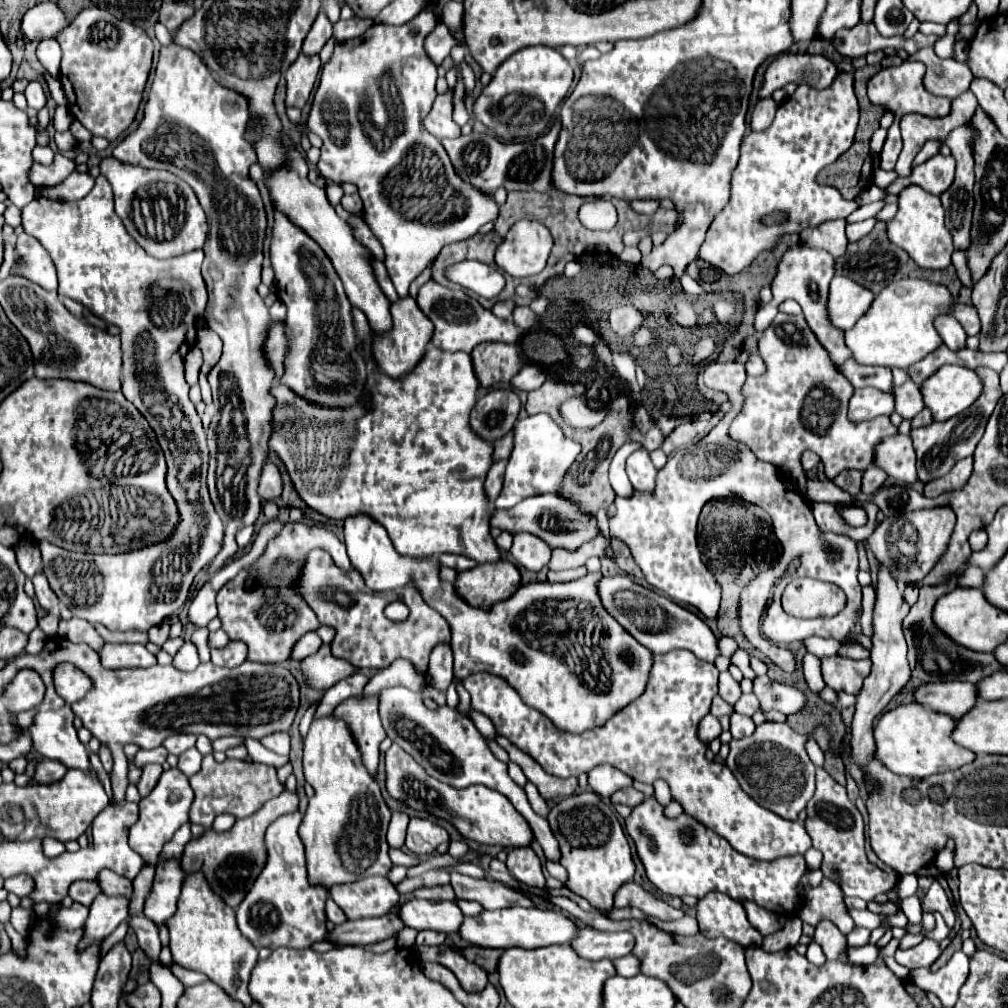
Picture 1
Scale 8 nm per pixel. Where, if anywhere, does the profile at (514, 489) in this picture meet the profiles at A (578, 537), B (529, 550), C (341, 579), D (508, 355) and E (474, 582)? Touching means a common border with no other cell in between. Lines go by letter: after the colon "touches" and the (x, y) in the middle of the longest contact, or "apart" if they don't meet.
A: touches (526, 499)
B: apart
C: apart
D: apart
E: apart

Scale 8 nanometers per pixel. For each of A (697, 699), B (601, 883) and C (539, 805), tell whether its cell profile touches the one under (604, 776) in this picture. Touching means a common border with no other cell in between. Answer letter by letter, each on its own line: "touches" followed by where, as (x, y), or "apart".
A: touches (613, 766)
B: touches (597, 793)
C: apart

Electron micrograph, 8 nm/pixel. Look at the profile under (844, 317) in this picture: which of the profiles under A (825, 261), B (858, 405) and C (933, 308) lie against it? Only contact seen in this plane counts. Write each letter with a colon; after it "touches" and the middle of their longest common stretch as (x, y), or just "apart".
A: touches (828, 308)
B: apart
C: touches (863, 315)

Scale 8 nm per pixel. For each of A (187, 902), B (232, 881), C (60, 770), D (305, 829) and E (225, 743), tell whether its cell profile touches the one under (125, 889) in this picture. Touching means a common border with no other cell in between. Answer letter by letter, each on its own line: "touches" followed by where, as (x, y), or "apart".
A: apart
B: apart
C: apart
D: apart
E: apart

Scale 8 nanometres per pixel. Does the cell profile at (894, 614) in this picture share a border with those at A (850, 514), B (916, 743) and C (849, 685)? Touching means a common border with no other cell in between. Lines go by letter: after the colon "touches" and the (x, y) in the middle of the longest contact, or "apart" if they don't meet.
A: apart
B: touches (874, 734)
C: touches (867, 675)

